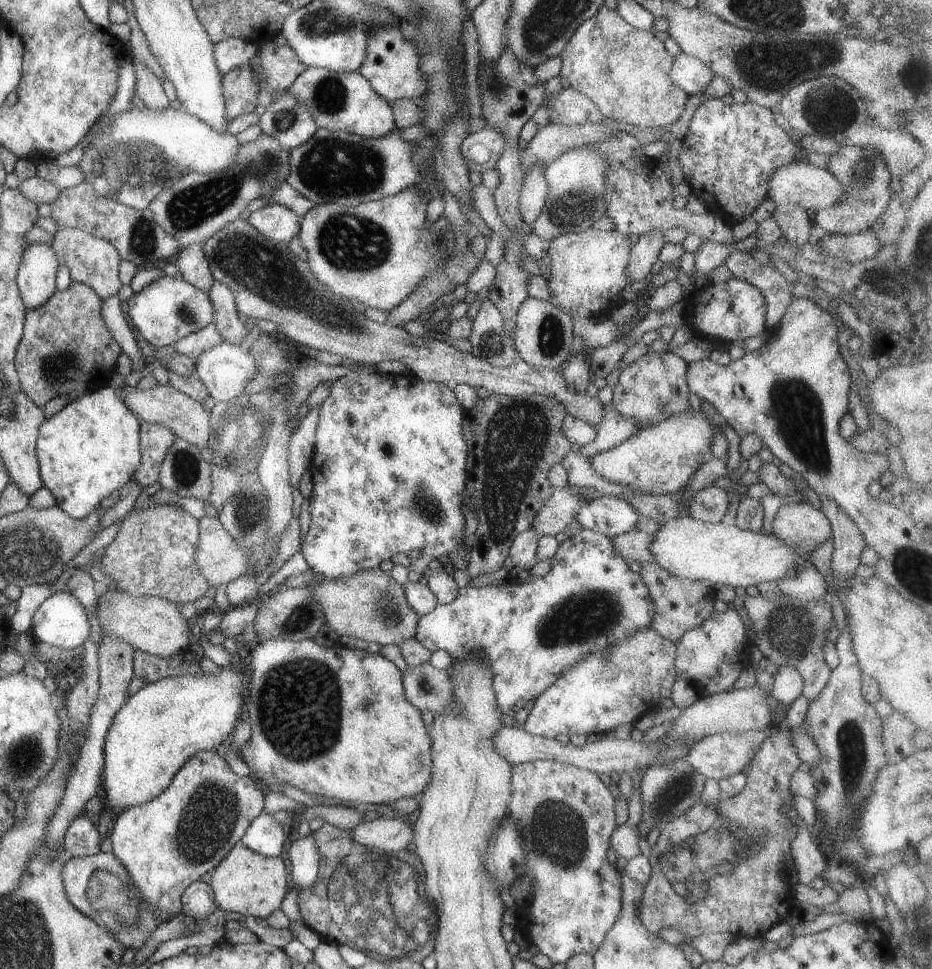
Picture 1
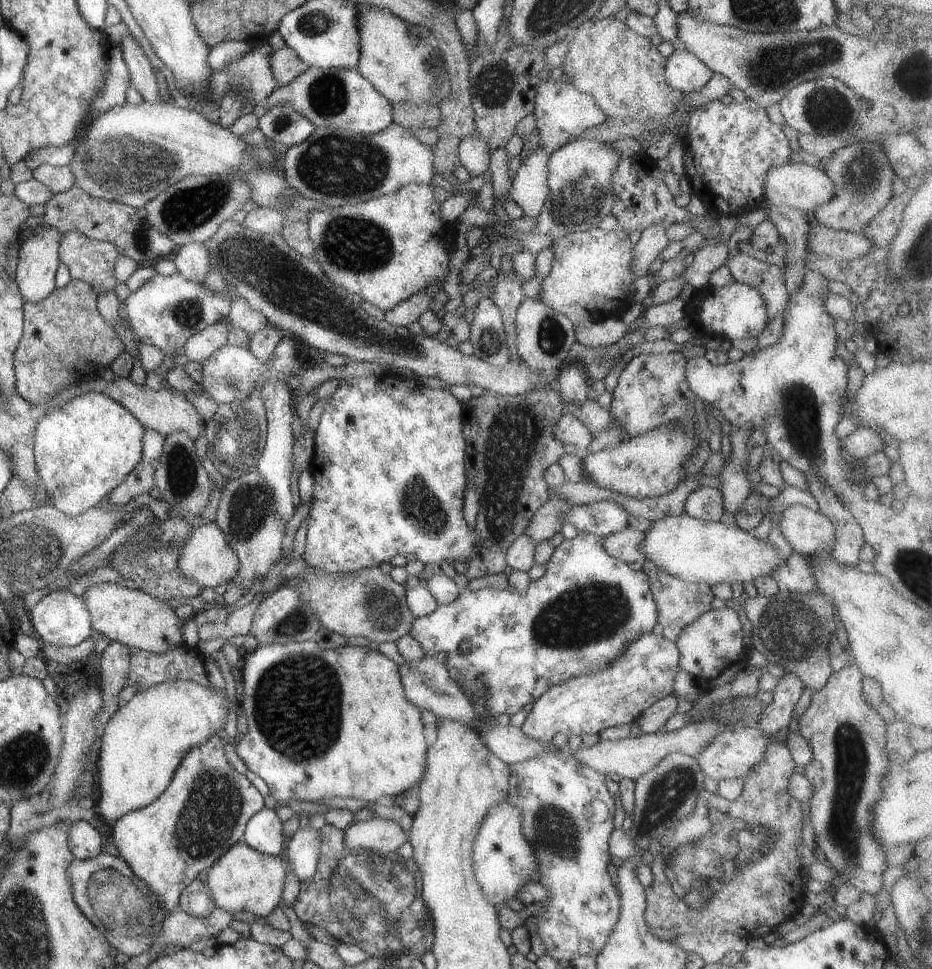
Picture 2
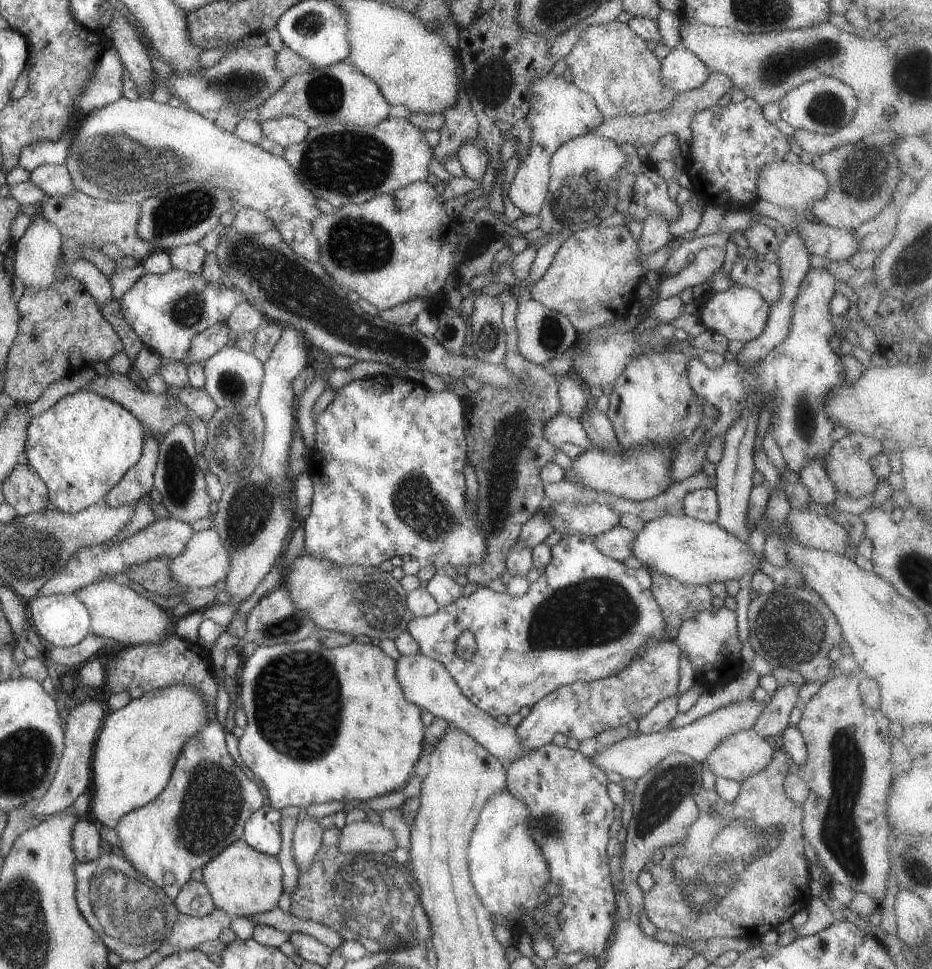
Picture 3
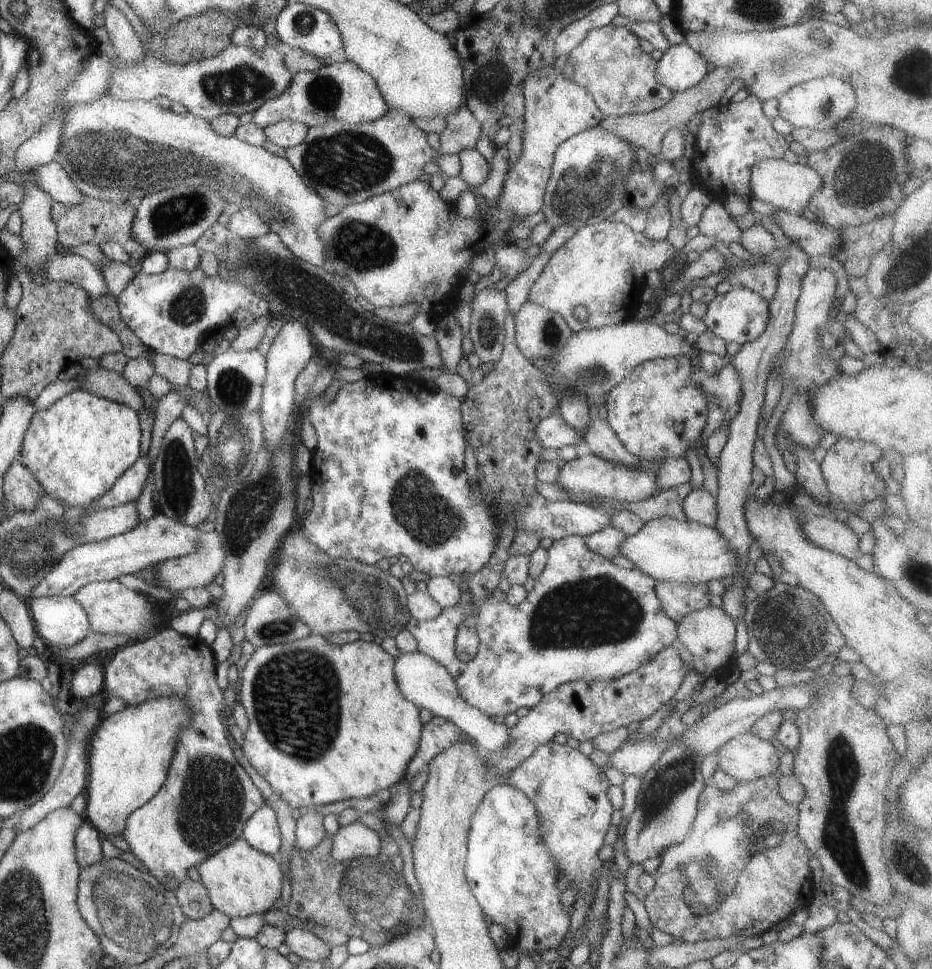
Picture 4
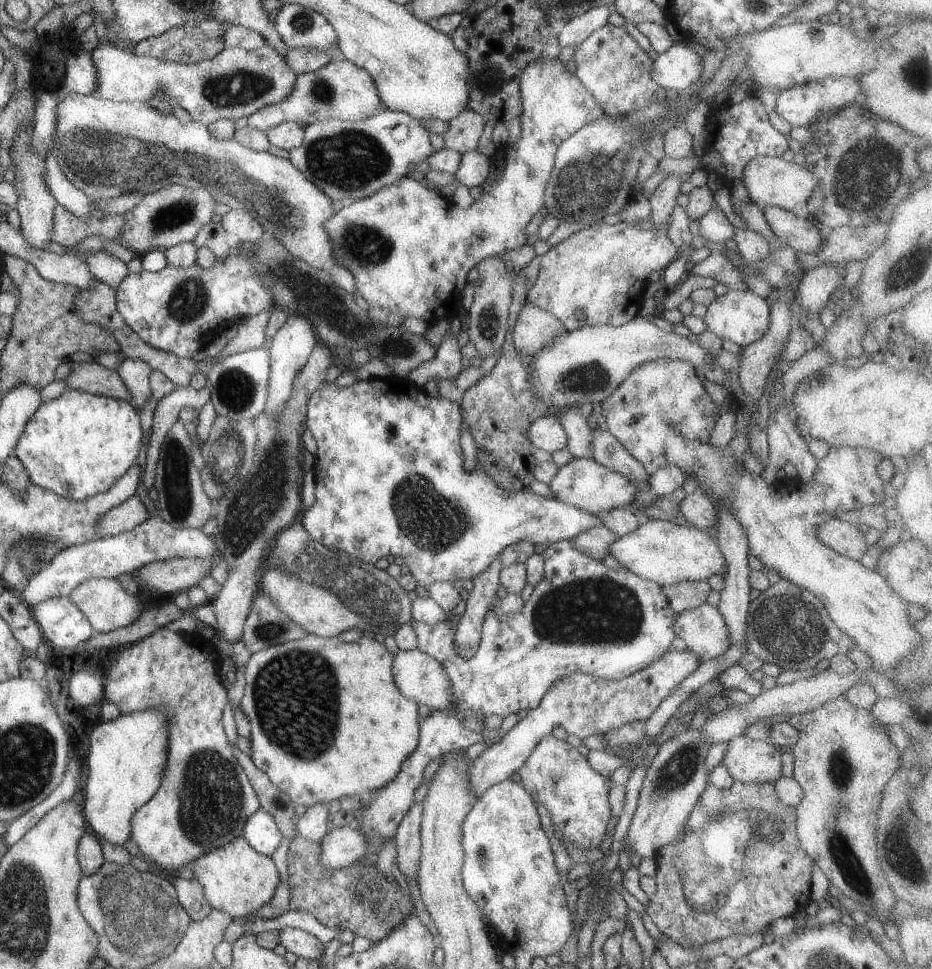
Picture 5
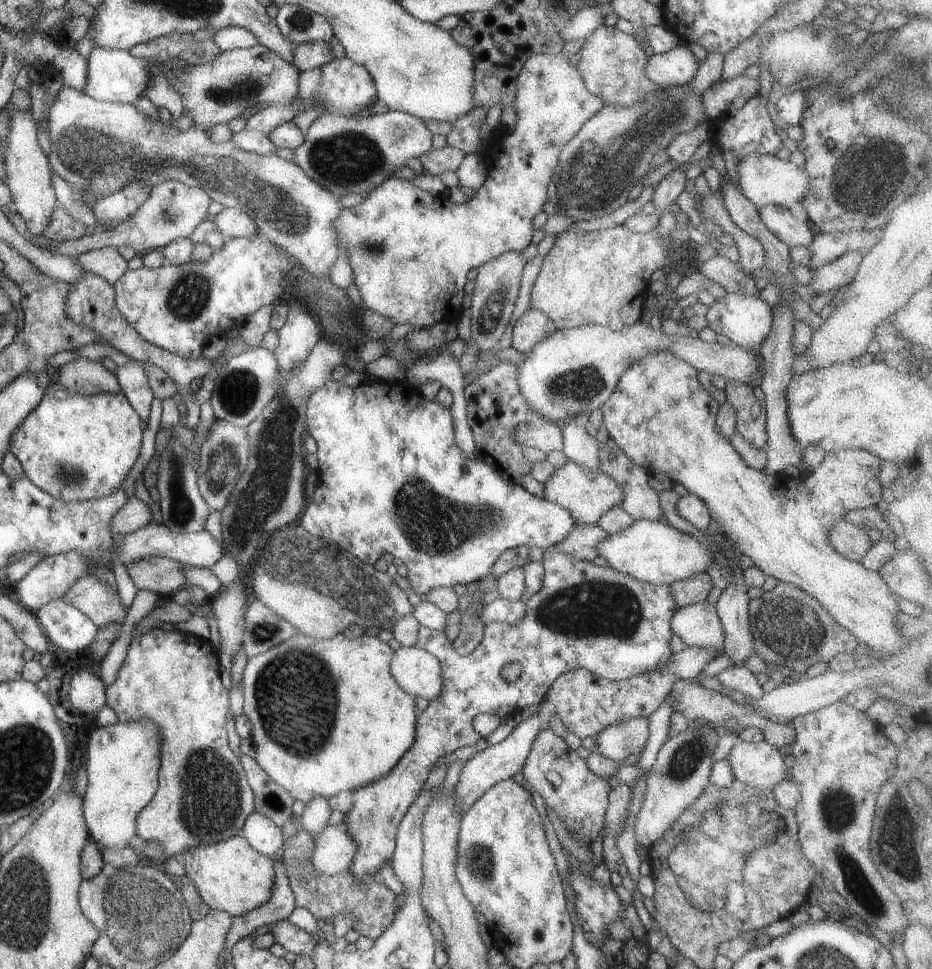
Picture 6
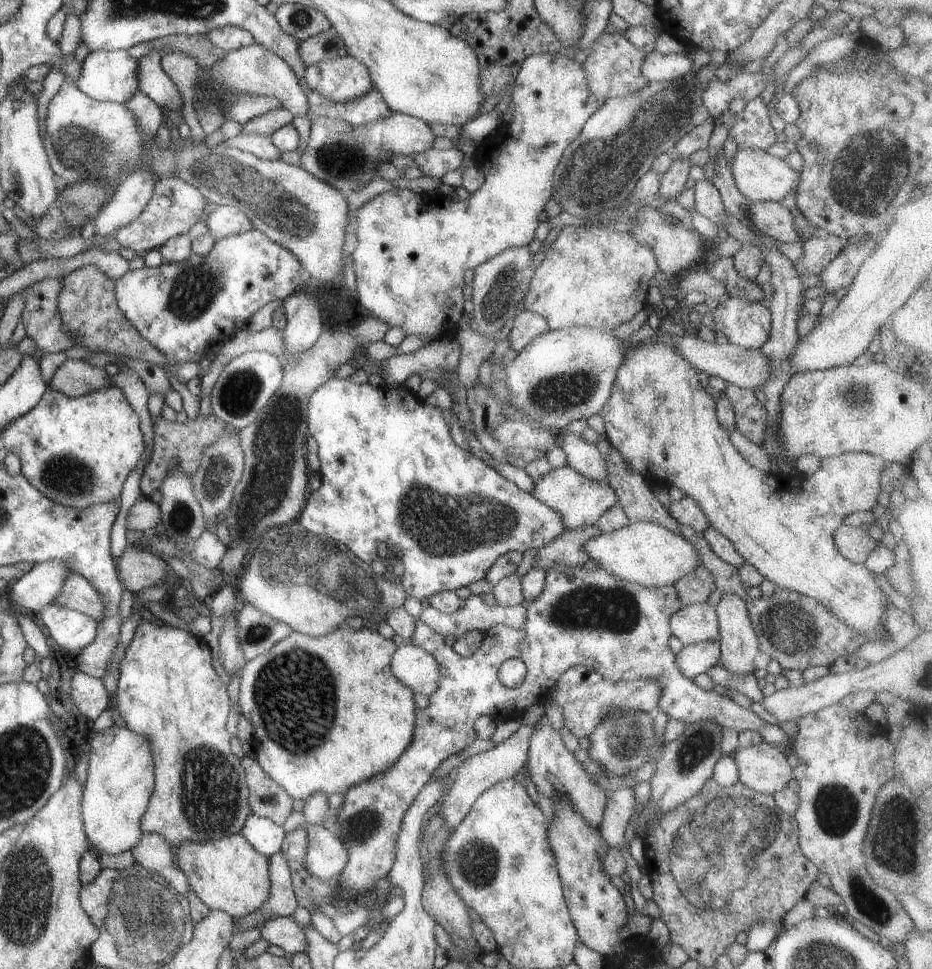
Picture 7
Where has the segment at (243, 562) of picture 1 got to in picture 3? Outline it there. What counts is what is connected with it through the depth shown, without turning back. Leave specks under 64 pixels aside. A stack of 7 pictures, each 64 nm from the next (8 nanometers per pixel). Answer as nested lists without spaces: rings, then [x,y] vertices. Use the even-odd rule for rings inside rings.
[[[213,527],[194,532],[185,550],[168,562],[173,582],[186,589],[213,587],[229,567],[229,555]]]

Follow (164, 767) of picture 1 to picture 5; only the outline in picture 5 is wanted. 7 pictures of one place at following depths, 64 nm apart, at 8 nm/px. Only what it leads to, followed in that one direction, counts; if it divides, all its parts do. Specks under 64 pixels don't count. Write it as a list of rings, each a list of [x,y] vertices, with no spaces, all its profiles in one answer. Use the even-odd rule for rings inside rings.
[[[158,709],[116,714],[115,718],[101,722],[91,730],[85,760],[85,796],[81,807],[89,831],[101,843],[123,845],[130,838],[130,818],[160,785],[166,763],[167,733],[166,713]]]

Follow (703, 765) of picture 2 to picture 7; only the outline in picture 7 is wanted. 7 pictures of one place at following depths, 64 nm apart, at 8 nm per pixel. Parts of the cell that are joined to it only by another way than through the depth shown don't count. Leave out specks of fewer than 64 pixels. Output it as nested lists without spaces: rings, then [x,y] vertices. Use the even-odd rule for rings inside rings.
[[[761,741],[750,747],[737,746],[733,760],[738,768],[738,781],[751,790],[772,795],[785,785],[793,785],[792,767],[779,746]]]

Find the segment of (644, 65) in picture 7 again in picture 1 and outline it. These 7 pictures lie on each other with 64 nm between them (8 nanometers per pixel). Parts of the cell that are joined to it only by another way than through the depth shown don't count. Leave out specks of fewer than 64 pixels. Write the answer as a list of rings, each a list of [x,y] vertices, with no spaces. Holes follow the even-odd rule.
[[[681,51],[672,58],[668,76],[674,85],[681,87],[687,95],[702,92],[713,78],[714,73],[698,58]]]

